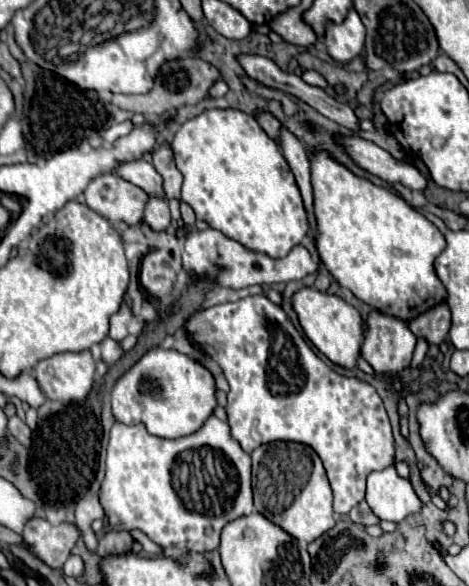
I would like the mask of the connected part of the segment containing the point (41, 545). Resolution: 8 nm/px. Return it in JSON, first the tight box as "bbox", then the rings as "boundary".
{"bbox":[23,517,79,569],"boundary":[[[33,517],[25,523],[23,529],[23,539],[31,547],[31,553],[43,559],[49,567],[61,569],[67,557],[71,555],[71,549],[77,541],[79,531],[71,529],[67,523],[51,525],[45,519]]]}

